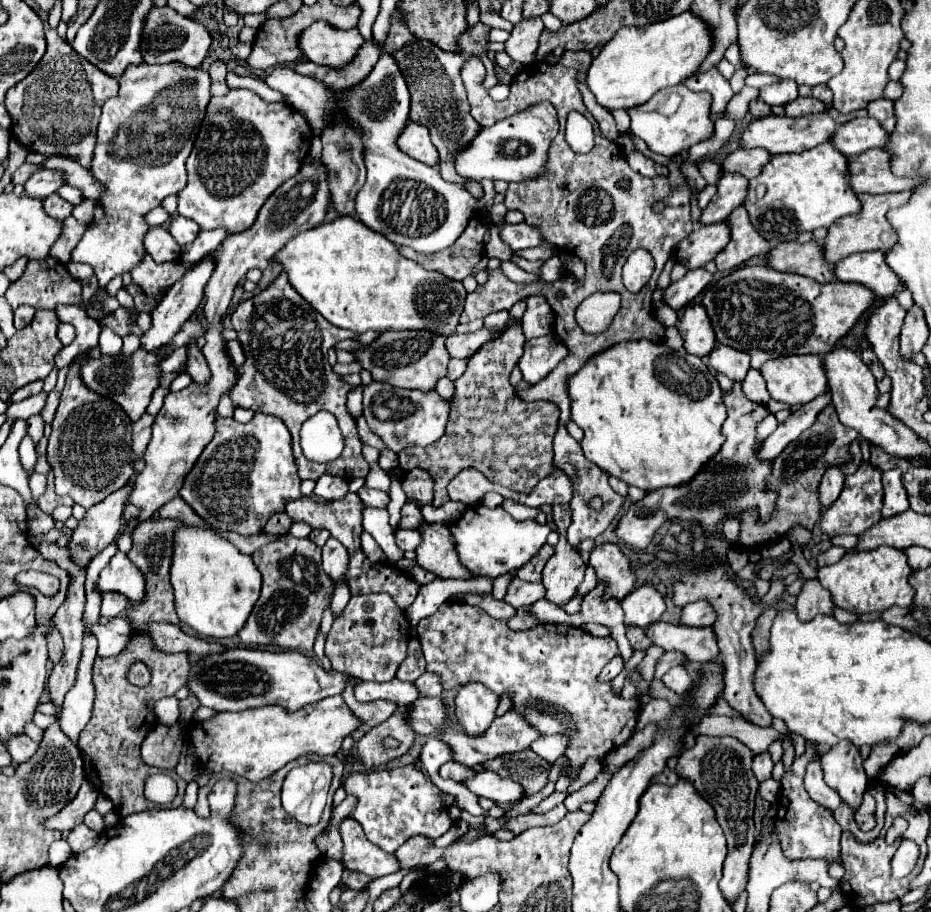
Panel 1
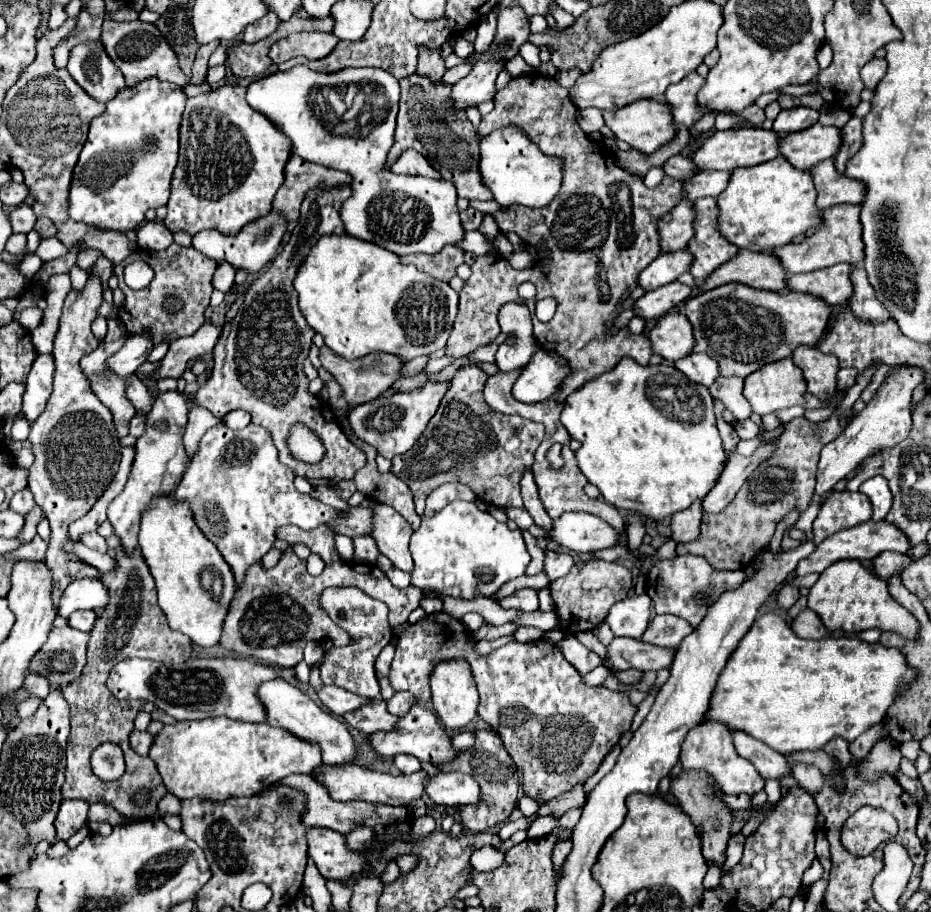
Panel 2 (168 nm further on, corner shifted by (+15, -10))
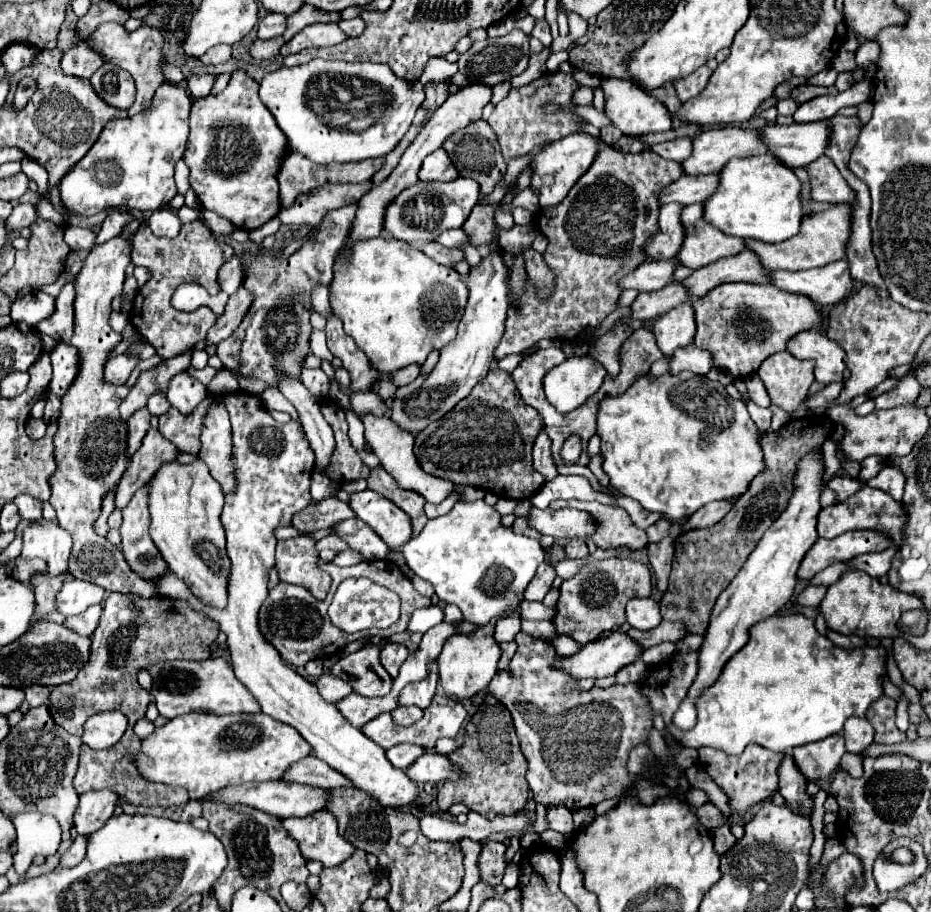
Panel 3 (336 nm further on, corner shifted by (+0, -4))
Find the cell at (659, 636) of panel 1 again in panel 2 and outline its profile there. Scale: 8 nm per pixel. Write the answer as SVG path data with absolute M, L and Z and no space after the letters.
M614 638L608 646L608 658L614 670L662 670L672 666L672 648L656 648L654 644L644 644L632 638Z

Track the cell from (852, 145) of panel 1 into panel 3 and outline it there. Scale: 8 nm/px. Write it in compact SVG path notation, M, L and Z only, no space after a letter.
M823 120L791 126L767 124L759 130L759 136L769 148L769 154L779 158L785 166L797 168L823 156L829 144L829 132L829 124Z

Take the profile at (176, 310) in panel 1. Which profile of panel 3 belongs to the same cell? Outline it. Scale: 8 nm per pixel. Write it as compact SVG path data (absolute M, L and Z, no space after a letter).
M121 354L121 356L117 356L117 358L107 360L103 382L115 384L115 386L125 384L125 380L129 378L129 374L131 374L131 370L135 368L137 362L139 362L137 358L129 358L127 354Z

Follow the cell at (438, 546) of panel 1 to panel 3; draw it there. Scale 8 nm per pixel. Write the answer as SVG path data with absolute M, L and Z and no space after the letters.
M355 492L349 498L349 506L359 520L371 526L385 540L389 548L401 546L411 540L411 520L407 518L407 514L403 514L403 510L399 510L379 492Z

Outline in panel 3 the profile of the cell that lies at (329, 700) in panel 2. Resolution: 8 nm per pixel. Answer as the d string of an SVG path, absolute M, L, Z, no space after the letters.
M323 674L323 676L315 682L315 686L319 688L321 698L325 698L327 702L337 702L337 700L341 700L341 698L345 698L347 694L353 692L347 682L339 680L339 678L331 676L331 674Z

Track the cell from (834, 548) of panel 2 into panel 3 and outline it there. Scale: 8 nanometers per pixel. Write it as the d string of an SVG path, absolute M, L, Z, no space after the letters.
M855 530L855 532L845 532L835 540L823 540L819 538L809 552L805 554L797 578L799 580L811 580L817 572L823 568L835 564L835 562L845 562L855 556L867 554L867 552L881 552L889 548L891 542L887 536L871 530Z

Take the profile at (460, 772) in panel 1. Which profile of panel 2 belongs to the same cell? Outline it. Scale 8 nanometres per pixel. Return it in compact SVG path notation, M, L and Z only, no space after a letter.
M326 766L316 780L324 784L330 790L330 796L334 800L364 800L364 802L380 802L380 804L390 804L390 806L408 806L410 802L418 800L424 794L424 780L428 780L428 772L420 770L412 776L392 776L392 774L382 774L376 770L368 770L362 766Z

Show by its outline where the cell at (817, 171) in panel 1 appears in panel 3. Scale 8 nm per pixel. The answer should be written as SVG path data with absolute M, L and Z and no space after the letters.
M761 154L733 158L719 172L719 186L703 204L703 218L729 236L755 238L761 242L783 242L799 232L803 218L799 200L799 178L775 156Z

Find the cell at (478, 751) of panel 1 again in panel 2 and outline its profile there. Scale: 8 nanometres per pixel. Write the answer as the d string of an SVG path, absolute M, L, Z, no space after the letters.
M414 704L414 706L410 708L410 712L400 720L400 724L398 724L396 730L372 734L370 744L374 746L376 754L380 754L380 756L392 758L392 756L396 756L396 754L412 754L412 756L416 756L418 760L428 762L428 764L434 764L434 766L440 766L440 764L444 764L444 762L450 762L452 758L458 756L458 752L452 748L452 738L446 734L446 730L444 730L444 726L438 722L436 714L430 712L430 710L426 710L424 706L418 706L418 704Z

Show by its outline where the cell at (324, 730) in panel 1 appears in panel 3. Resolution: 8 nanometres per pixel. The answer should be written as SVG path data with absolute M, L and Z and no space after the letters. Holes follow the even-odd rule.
M259 712L259 714L227 714L227 716L183 714L175 720L169 720L165 726L155 728L155 734L151 734L151 738L143 738L141 748L133 756L133 760L139 770L139 776L143 776L147 782L181 786L189 792L189 796L193 800L199 800L199 798L205 798L205 794L231 786L231 784L279 780L293 762L297 762L309 754L311 754L311 746L307 746L307 742L303 742L303 738L299 738L299 732L293 726L281 724L279 720L273 720L271 716L267 716L263 712ZM253 724L261 730L261 736L255 744L253 744Z

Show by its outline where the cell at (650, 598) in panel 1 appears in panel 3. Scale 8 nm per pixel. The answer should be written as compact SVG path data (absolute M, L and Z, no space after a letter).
M633 598L627 604L627 622L637 630L651 630L659 626L659 604L653 598Z

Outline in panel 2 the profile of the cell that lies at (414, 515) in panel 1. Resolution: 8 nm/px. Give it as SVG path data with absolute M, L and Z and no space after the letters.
M348 508L348 518L338 518L328 522L336 534L344 536L370 536L372 532L372 510L370 508Z

